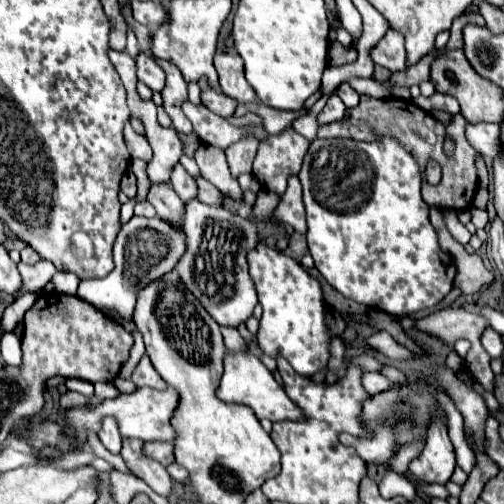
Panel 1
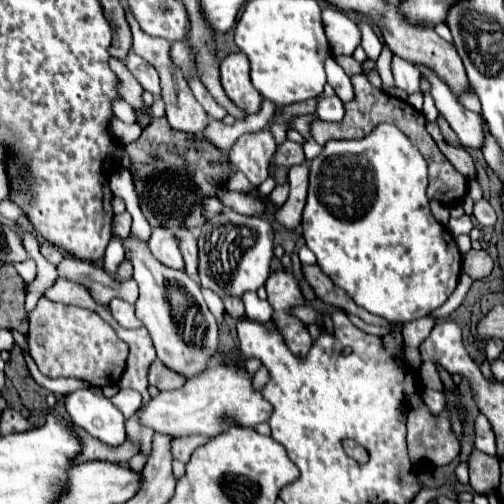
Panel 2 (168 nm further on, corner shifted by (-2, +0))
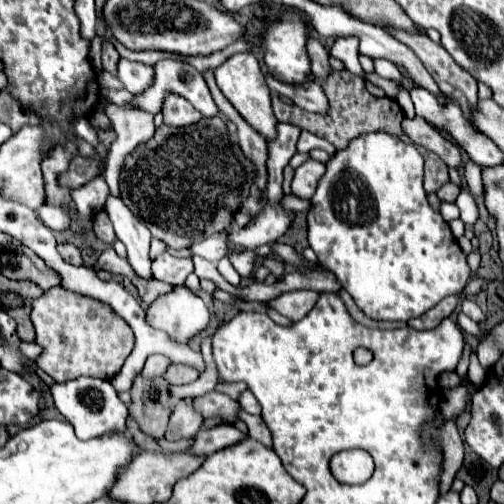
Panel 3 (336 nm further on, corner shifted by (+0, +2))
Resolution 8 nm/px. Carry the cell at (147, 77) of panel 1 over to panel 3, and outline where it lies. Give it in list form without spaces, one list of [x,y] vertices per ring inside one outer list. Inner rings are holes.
[[[120,59],[118,61],[118,79],[124,83],[124,87],[130,93],[138,95],[138,93],[144,93],[154,83],[154,67],[144,65],[140,61]]]

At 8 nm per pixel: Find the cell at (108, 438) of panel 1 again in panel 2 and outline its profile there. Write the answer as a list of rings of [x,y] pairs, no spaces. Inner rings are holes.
[[[88,387],[64,397],[72,425],[84,429],[106,445],[120,445],[126,439],[124,415],[104,395],[92,393]]]

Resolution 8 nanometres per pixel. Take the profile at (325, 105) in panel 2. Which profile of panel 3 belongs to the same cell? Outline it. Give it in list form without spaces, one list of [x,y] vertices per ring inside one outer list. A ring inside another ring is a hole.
[[[266,75],[266,81],[268,81],[268,87],[288,99],[294,101],[294,105],[298,105],[300,109],[304,111],[310,111],[310,113],[320,113],[320,115],[326,115],[330,111],[330,103],[326,99],[326,93],[324,89],[314,81],[306,87],[294,87],[294,85],[282,85],[280,81],[274,81],[270,75]]]

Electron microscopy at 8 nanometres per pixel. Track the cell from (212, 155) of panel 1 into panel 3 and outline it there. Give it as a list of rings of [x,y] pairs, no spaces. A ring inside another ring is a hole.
[[[308,159],[304,161],[296,173],[294,173],[294,179],[292,179],[292,193],[304,201],[310,201],[312,195],[314,195],[314,189],[316,189],[316,183],[318,183],[318,177],[322,177],[322,169],[324,169],[324,163],[320,161],[314,161],[314,159]]]

